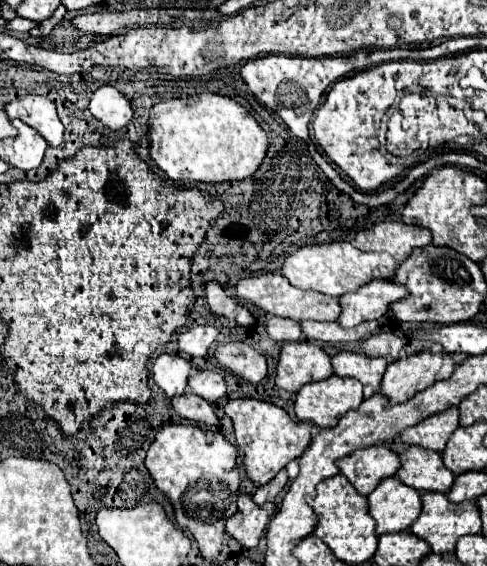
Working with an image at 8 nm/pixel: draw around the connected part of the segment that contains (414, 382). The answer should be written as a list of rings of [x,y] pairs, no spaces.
[[[422,351],[408,355],[388,365],[382,377],[380,395],[384,395],[390,405],[406,403],[418,391],[424,391],[432,383],[450,377],[454,367],[456,363],[446,353]]]

